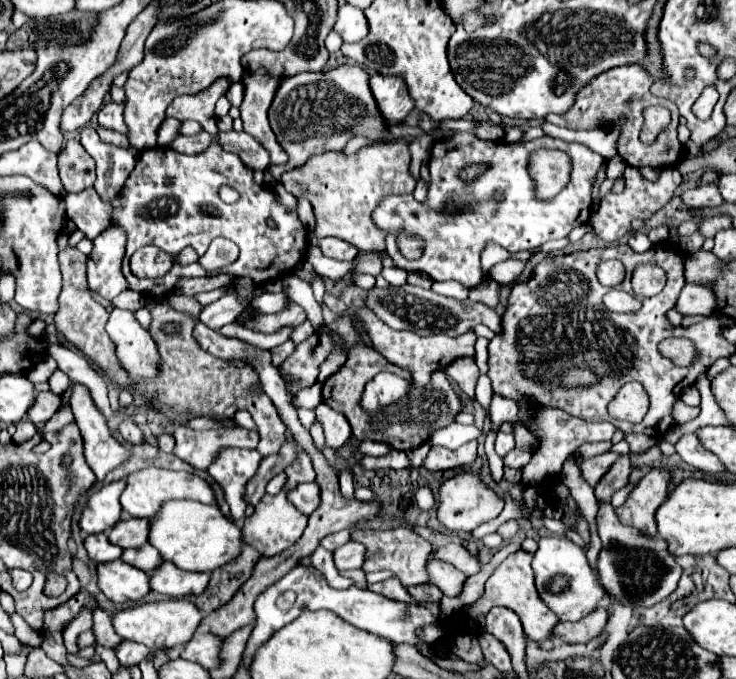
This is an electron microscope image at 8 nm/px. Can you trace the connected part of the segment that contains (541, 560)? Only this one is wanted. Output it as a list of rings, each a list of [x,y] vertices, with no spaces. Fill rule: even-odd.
[[[560,536],[540,538],[538,550],[532,560],[532,568],[536,574],[536,588],[540,598],[560,620],[570,620],[570,622],[582,620],[584,616],[596,610],[598,602],[606,594],[606,590],[600,586],[594,570],[586,560],[584,548],[576,546],[568,538],[560,538]]]

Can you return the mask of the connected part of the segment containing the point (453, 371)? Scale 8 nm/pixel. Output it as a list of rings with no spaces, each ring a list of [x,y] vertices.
[[[458,358],[454,360],[454,364],[450,364],[450,368],[446,368],[446,374],[456,380],[458,388],[468,394],[470,400],[474,400],[474,388],[476,388],[476,380],[478,380],[478,368],[474,364],[474,358]]]

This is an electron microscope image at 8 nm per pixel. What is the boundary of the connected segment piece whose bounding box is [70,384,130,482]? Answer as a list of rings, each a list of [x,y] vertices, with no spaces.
[[[76,384],[70,406],[84,438],[86,462],[92,472],[96,472],[96,478],[102,482],[108,470],[114,470],[128,460],[130,452],[108,434],[106,418],[94,404],[86,386]]]

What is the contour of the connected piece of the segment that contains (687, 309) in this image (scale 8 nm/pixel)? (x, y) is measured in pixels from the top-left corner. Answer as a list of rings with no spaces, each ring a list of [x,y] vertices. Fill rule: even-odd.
[[[686,282],[676,310],[680,314],[712,314],[716,310],[716,300],[714,300],[714,290],[708,284],[690,284]]]

